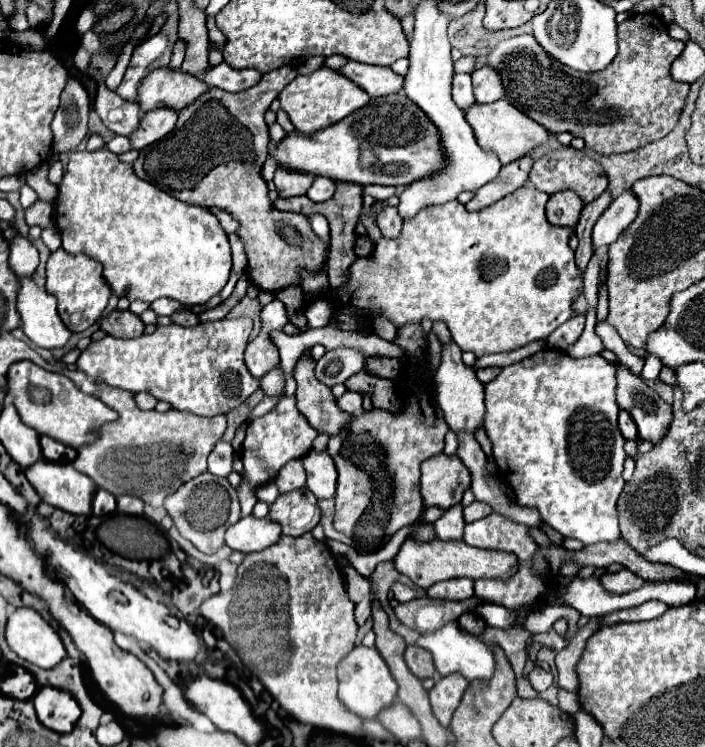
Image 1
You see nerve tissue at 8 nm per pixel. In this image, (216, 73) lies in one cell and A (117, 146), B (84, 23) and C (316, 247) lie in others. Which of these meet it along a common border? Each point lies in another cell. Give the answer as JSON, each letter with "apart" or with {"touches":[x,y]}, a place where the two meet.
{"A":"apart","B":"apart","C":{"touches":[237,91]}}

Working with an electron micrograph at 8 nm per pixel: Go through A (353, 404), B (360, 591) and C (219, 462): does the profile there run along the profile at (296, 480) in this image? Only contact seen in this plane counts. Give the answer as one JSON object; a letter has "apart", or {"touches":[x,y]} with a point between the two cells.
{"A":"apart","B":"apart","C":"apart"}

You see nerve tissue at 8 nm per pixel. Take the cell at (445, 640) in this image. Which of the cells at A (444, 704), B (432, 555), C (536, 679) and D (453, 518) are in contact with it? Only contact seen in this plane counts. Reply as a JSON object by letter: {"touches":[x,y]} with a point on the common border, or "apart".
{"A":{"touches":[457,674]},"B":"apart","C":"apart","D":"apart"}

